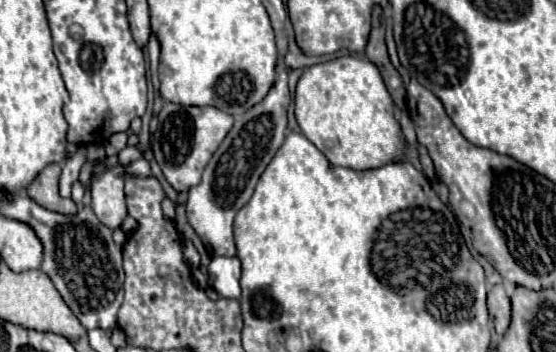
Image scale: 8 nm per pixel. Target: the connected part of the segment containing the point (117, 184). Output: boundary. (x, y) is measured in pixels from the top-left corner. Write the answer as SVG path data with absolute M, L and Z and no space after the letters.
M120 165L92 179L92 209L108 229L114 231L122 227L128 213L126 213L124 177Z

